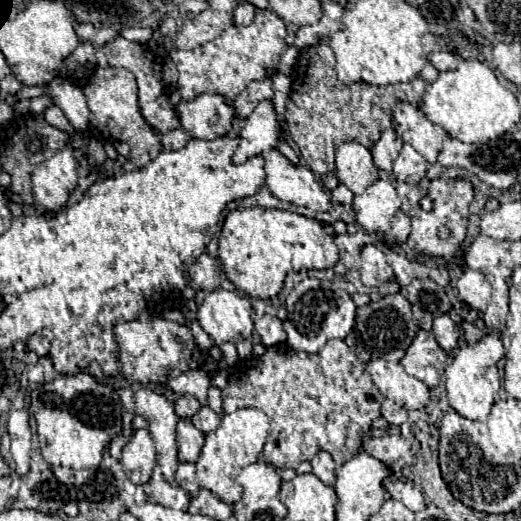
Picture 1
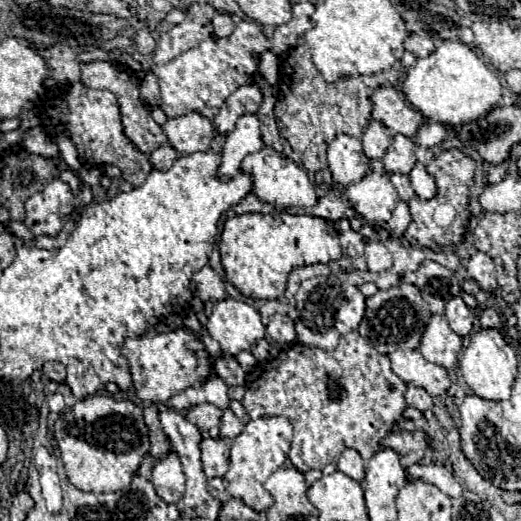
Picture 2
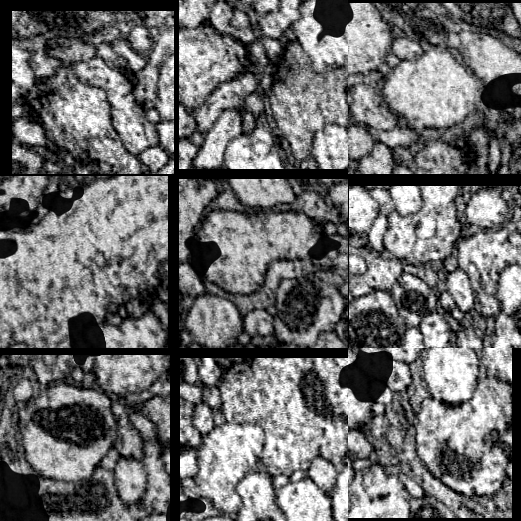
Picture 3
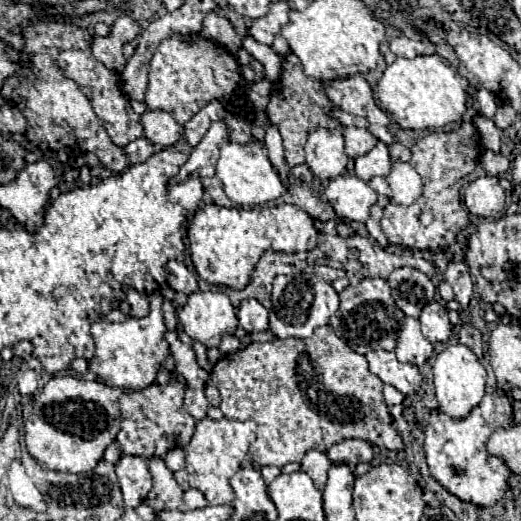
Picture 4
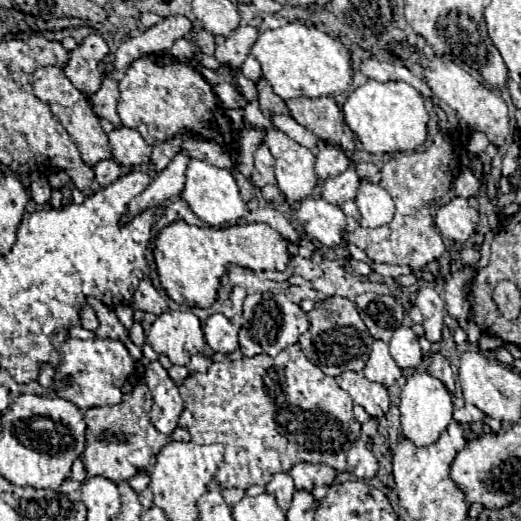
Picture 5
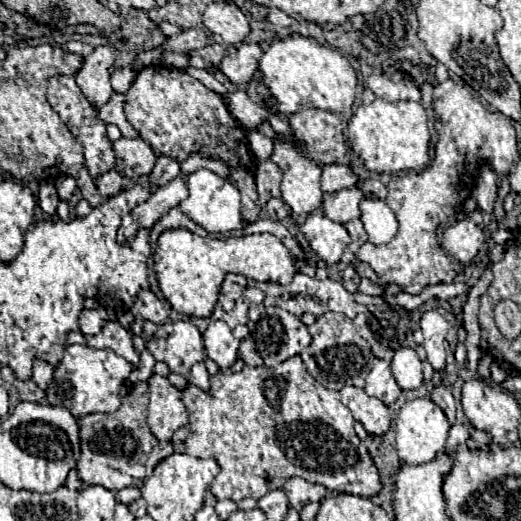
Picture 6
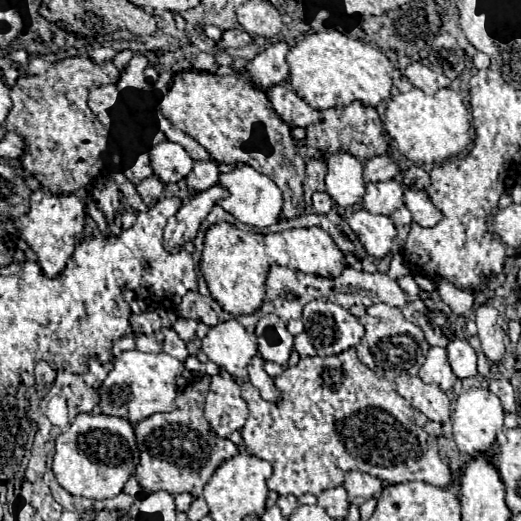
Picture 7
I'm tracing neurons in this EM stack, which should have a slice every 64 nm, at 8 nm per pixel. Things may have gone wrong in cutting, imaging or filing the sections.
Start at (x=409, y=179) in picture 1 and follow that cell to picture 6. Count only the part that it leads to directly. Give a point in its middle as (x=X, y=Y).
(x=343, y=208)

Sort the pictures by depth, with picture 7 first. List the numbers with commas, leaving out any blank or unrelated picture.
7, 6, 5, 4, 3, 2, 1

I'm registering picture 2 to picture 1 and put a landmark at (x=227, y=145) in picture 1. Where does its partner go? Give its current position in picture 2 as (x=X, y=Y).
(x=219, y=153)

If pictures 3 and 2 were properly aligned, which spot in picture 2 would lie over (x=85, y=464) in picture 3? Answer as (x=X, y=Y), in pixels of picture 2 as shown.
(x=123, y=473)

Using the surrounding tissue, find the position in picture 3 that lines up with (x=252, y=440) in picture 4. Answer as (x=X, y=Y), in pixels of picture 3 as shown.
(x=258, y=450)

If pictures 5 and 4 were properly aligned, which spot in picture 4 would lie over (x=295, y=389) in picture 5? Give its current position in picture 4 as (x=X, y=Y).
(x=326, y=369)

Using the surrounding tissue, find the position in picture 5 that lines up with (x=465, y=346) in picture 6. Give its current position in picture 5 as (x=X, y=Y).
(x=464, y=326)

